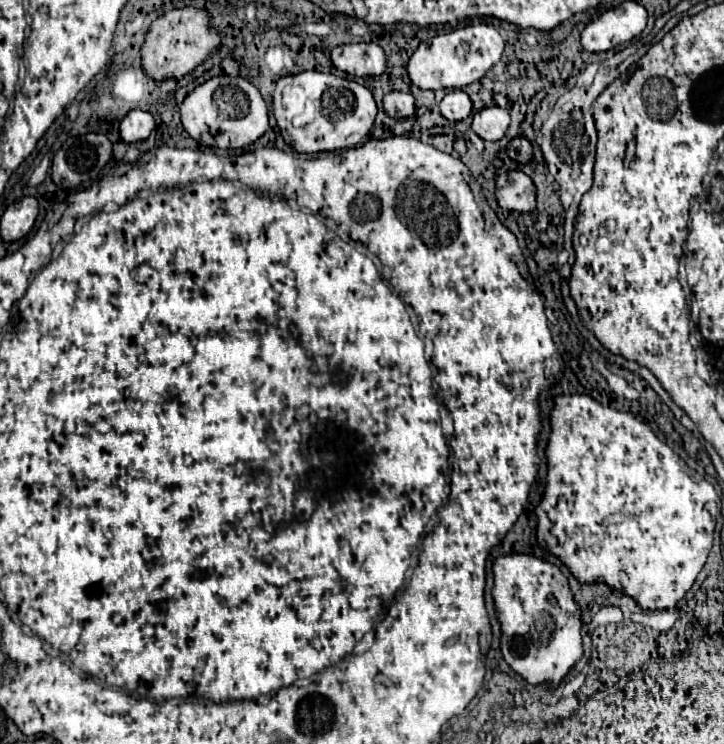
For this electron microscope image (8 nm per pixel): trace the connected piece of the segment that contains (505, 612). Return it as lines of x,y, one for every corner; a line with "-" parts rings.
505,554
493,562
493,598
501,622
501,652
505,662
529,684
551,682
555,688
561,678
583,658
581,610
569,582
559,566
531,554

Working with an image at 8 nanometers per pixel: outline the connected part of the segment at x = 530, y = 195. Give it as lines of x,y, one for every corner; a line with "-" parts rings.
511,170
507,174
499,174
495,183
495,196
501,208
513,212
535,210
535,186
525,172

